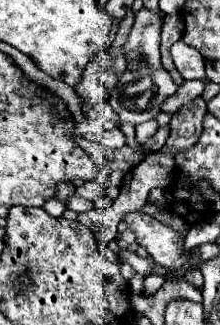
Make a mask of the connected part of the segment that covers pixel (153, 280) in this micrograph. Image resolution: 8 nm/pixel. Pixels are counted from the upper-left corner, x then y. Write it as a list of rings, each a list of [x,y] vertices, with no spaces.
[[[150,275],[144,279],[142,294],[145,296],[151,296],[157,292],[161,285],[165,282],[165,278],[159,275]]]

